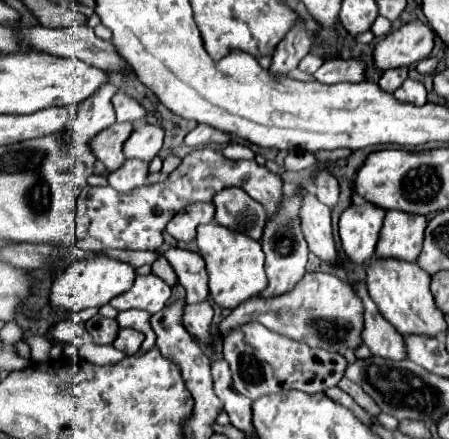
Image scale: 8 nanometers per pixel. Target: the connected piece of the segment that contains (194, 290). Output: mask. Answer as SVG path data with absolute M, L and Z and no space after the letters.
M170 248L164 256L174 268L179 283L186 288L186 304L204 302L208 298L208 276L200 254L184 248Z

